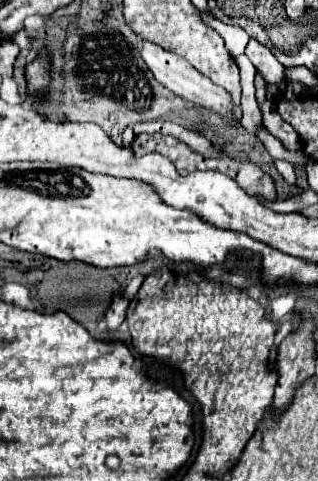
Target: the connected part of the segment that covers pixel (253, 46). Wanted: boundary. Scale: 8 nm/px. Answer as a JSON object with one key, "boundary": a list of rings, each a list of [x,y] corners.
{"boundary":[[[251,38],[245,48],[245,56],[253,62],[253,66],[257,68],[257,74],[263,76],[265,84],[285,84],[287,82],[285,68],[277,62],[277,58],[269,52],[267,46],[261,46],[257,40]]]}

